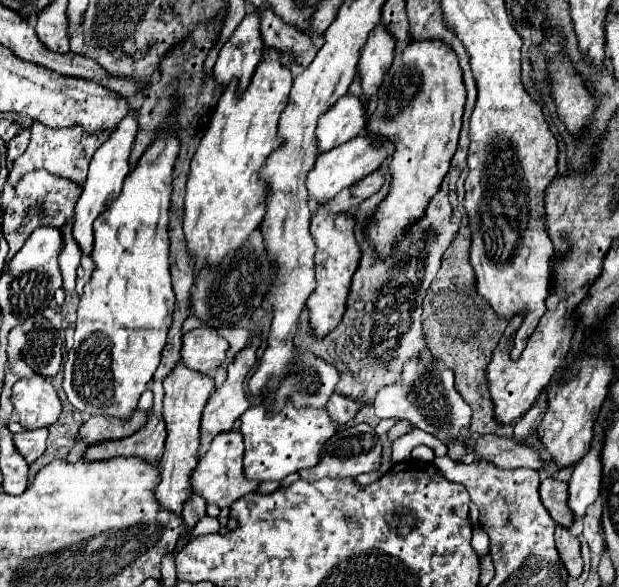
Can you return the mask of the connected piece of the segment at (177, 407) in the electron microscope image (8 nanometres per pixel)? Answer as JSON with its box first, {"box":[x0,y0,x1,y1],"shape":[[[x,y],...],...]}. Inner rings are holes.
{"box":[155,362,215,516],"shape":[[[181,362],[175,366],[175,370],[163,380],[163,388],[165,388],[165,398],[163,398],[163,420],[167,426],[167,440],[165,440],[165,452],[159,460],[159,478],[161,482],[155,486],[155,498],[157,502],[181,516],[183,504],[189,502],[189,498],[193,496],[189,490],[189,474],[191,470],[197,466],[197,458],[199,458],[199,448],[201,448],[201,414],[205,410],[205,404],[209,400],[209,396],[215,392],[215,380],[207,374],[189,370],[187,366],[183,366]]]}

